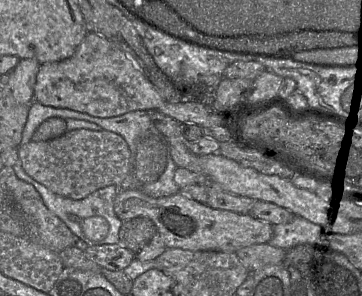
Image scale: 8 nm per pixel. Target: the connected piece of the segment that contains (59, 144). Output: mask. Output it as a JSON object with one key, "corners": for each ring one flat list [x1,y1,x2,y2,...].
{"corners":[[77,129,49,141,20,144,18,155,30,177,51,192,74,200,107,186,119,186,132,173,132,154,126,141,106,130]]}

